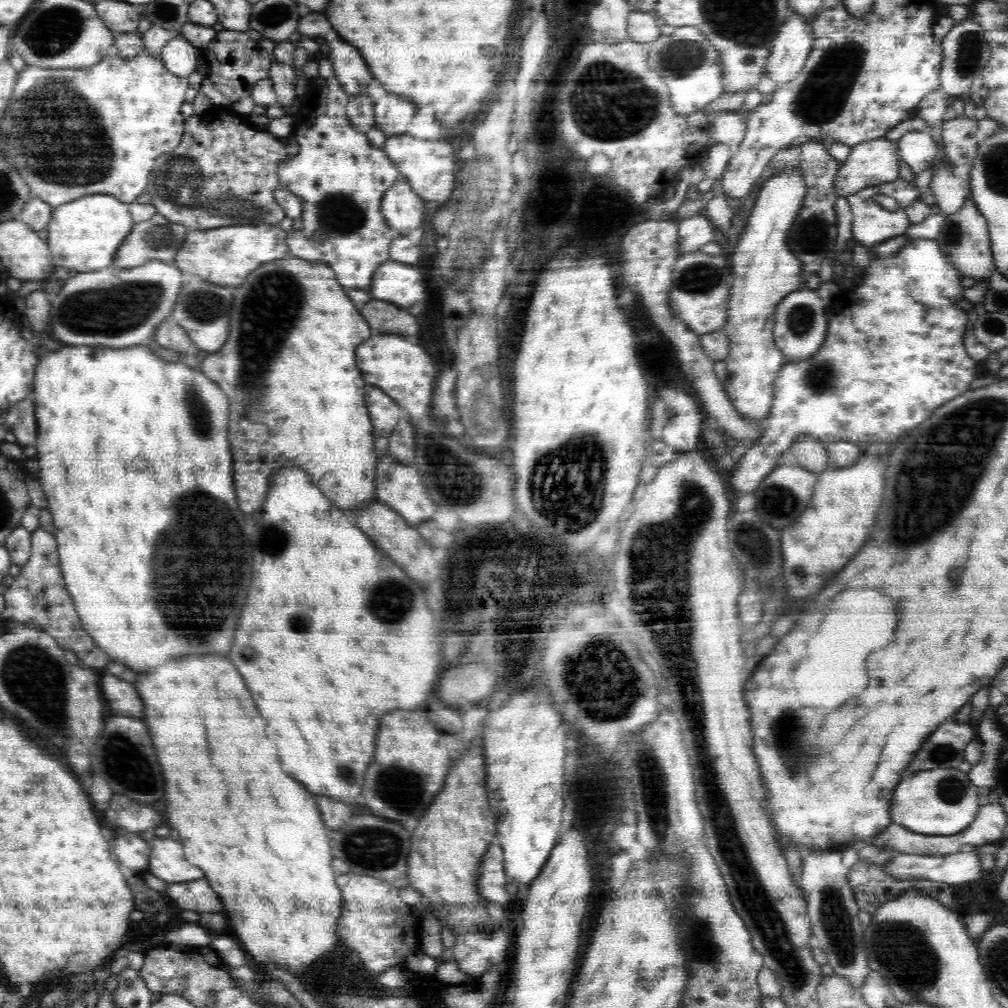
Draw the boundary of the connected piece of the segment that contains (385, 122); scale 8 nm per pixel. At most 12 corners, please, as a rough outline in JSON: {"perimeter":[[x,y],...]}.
{"perimeter":[[372,79],[375,127],[406,134],[416,103]]}

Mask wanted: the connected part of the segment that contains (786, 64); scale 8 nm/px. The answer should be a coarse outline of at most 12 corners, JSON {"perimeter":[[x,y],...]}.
{"perimeter":[[812,20],[782,24],[763,71],[772,83],[798,77],[812,50]]}

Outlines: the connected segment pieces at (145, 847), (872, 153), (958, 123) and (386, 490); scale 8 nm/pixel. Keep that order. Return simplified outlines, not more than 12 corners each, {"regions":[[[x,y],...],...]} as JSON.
{"regions":[[[140,834],[114,836],[114,856],[132,870],[149,866],[151,844]],[[897,142],[852,146],[834,182],[837,196],[898,180]],[[962,116],[942,126],[946,158],[972,164],[978,120]],[[392,455],[377,460],[376,500],[410,526],[437,504],[418,469]]]}

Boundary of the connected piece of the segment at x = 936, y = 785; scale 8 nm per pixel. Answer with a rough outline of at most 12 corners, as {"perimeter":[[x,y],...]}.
{"perimeter":[[959,768],[906,776],[891,821],[927,835],[968,828],[989,804]]}

